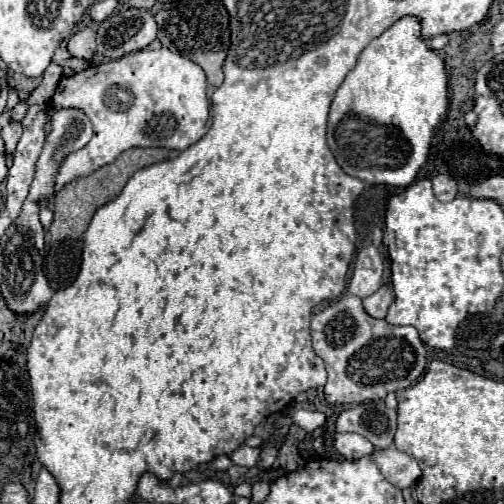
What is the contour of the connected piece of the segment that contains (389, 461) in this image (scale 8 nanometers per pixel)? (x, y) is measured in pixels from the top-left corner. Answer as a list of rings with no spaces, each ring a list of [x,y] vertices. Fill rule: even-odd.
[[[394,447],[378,451],[378,455],[372,455],[372,459],[376,461],[382,475],[398,489],[414,487],[422,477],[418,461]]]

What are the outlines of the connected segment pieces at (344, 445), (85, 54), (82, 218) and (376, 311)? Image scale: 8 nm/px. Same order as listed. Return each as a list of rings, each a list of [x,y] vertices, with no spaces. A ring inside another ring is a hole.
[[[336,433],[334,445],[336,445],[336,451],[346,459],[360,459],[364,455],[372,455],[374,451],[378,451],[366,437],[358,433]]]
[[[86,27],[86,29],[78,31],[76,35],[72,35],[68,41],[68,51],[74,57],[90,61],[96,53],[96,31],[92,27]]]
[[[134,147],[134,149],[124,151],[114,163],[100,167],[92,175],[80,177],[68,185],[64,185],[64,189],[54,197],[54,221],[48,227],[45,236],[46,268],[43,268],[43,271],[54,291],[68,287],[74,281],[74,277],[78,275],[80,255],[82,255],[82,239],[80,237],[84,235],[94,211],[102,205],[106,205],[110,199],[118,197],[122,187],[128,183],[128,179],[136,171],[140,171],[142,167],[146,167],[150,163],[168,159],[168,155],[170,155],[170,149],[162,149],[162,147],[156,147],[156,149]]]
[[[382,285],[374,295],[362,299],[364,311],[374,319],[384,319],[390,303],[392,303],[392,291],[388,285]]]

